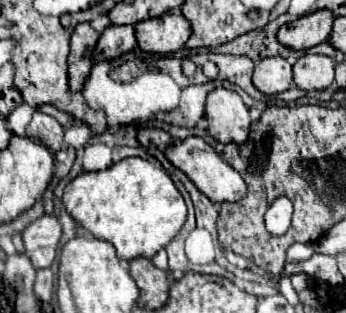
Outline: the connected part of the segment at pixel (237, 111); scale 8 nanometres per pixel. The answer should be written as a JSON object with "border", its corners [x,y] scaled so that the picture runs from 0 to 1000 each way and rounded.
{"border":[[[627,278],[598,304],[592,374],[604,387],[604,431],[656,463],[656,457],[708,457],[720,431],[720,348],[697,310],[650,278]]]}

